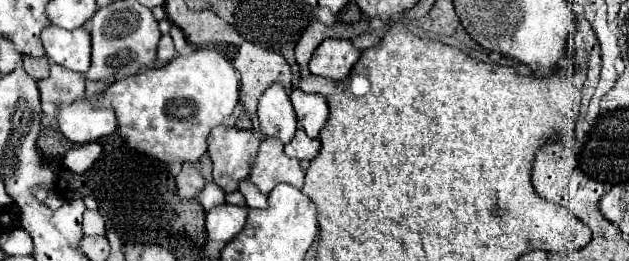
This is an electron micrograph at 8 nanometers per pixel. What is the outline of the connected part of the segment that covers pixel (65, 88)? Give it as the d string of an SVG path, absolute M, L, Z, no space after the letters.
M51 65L49 77L37 81L37 85L41 91L41 103L65 105L85 95L85 77L59 65Z

